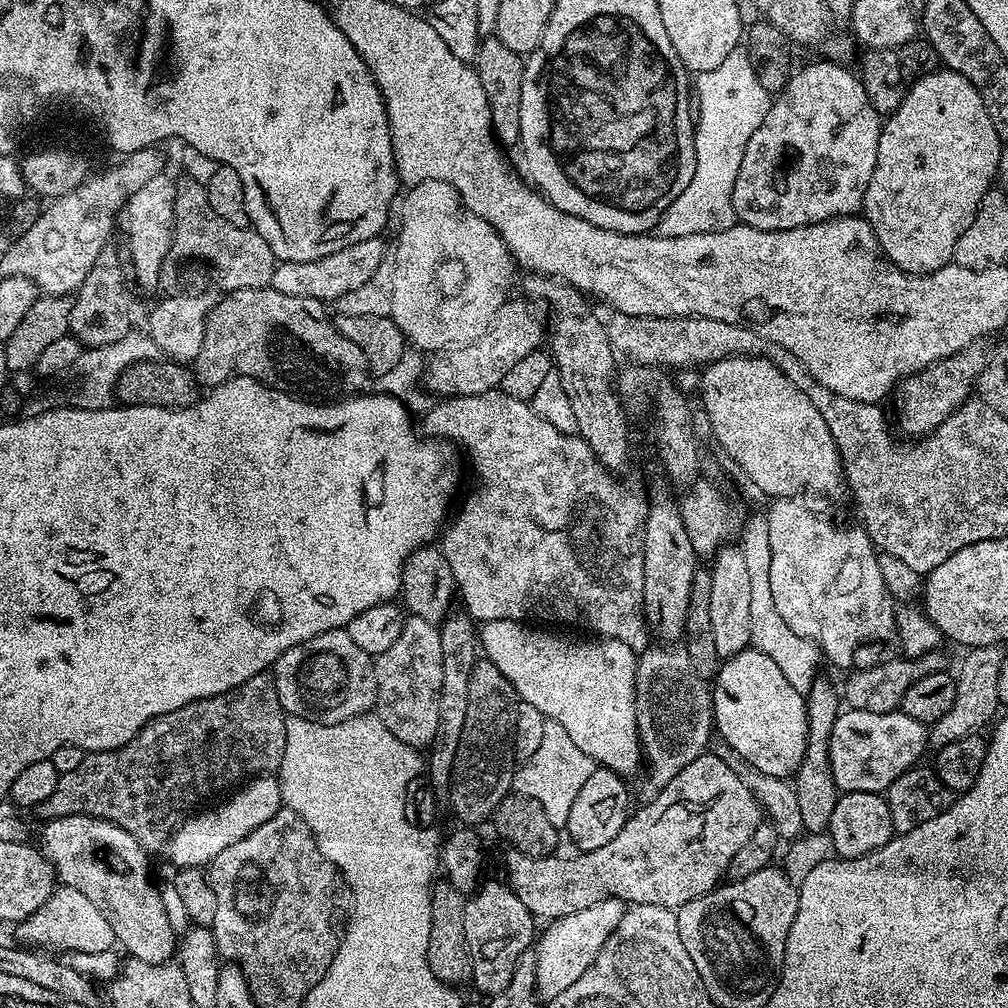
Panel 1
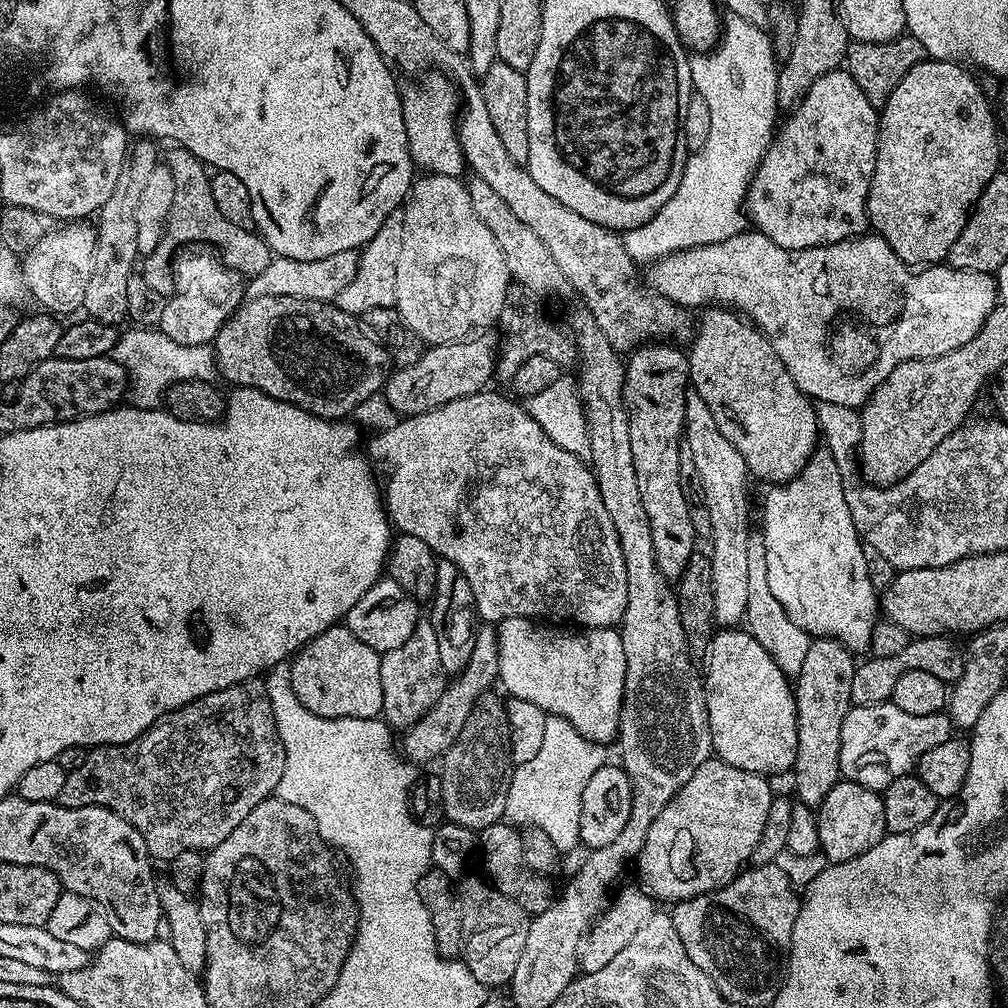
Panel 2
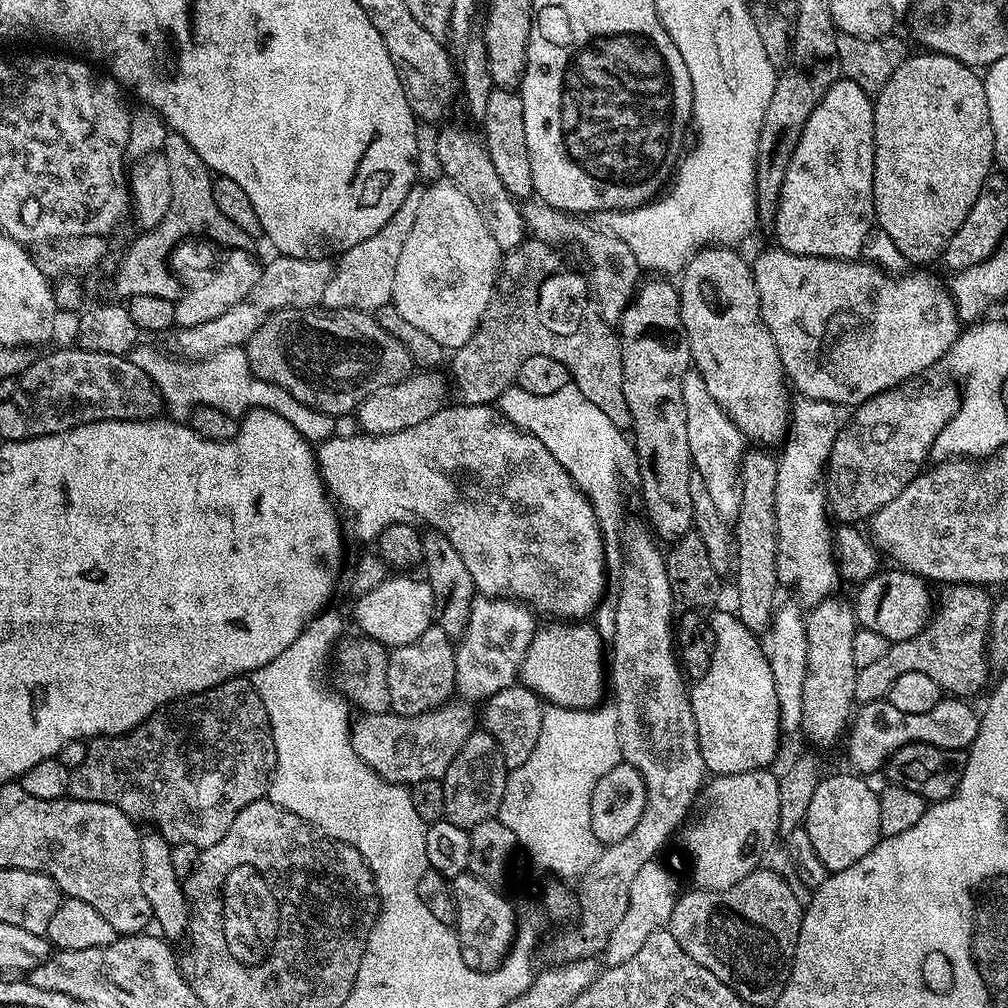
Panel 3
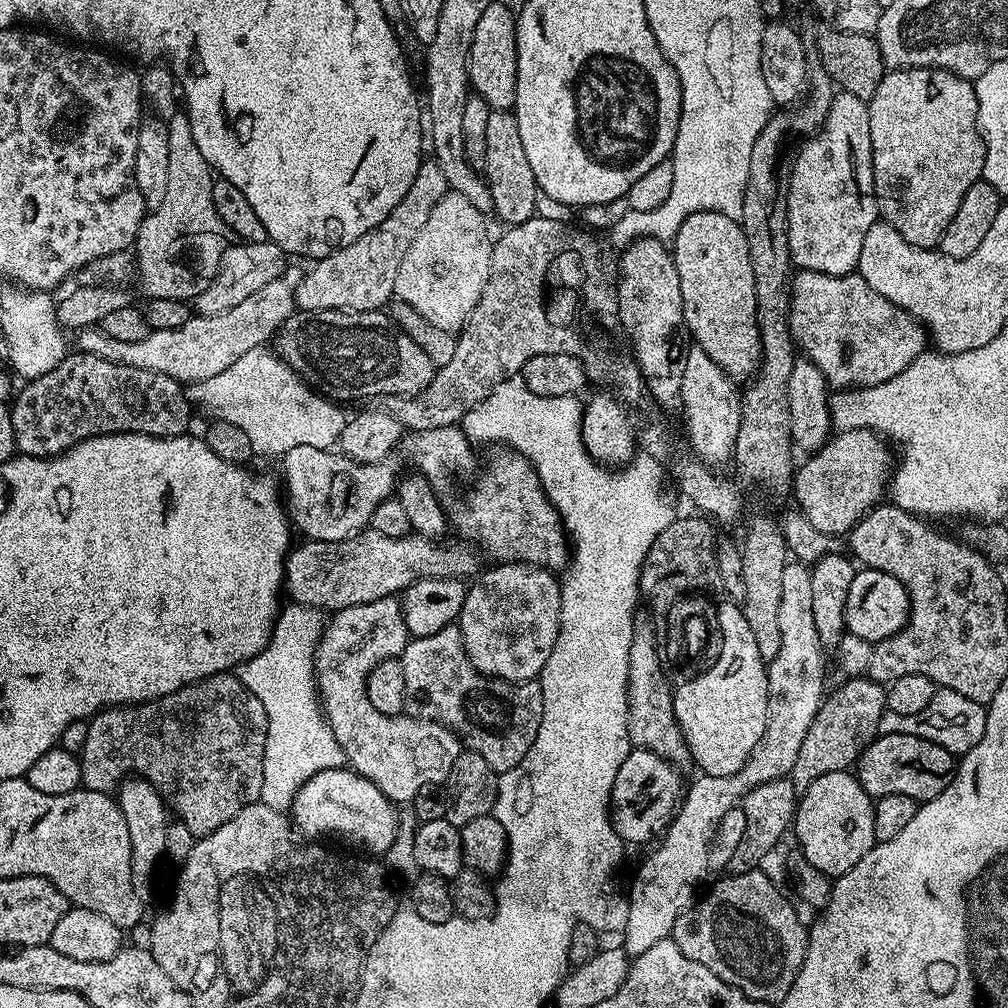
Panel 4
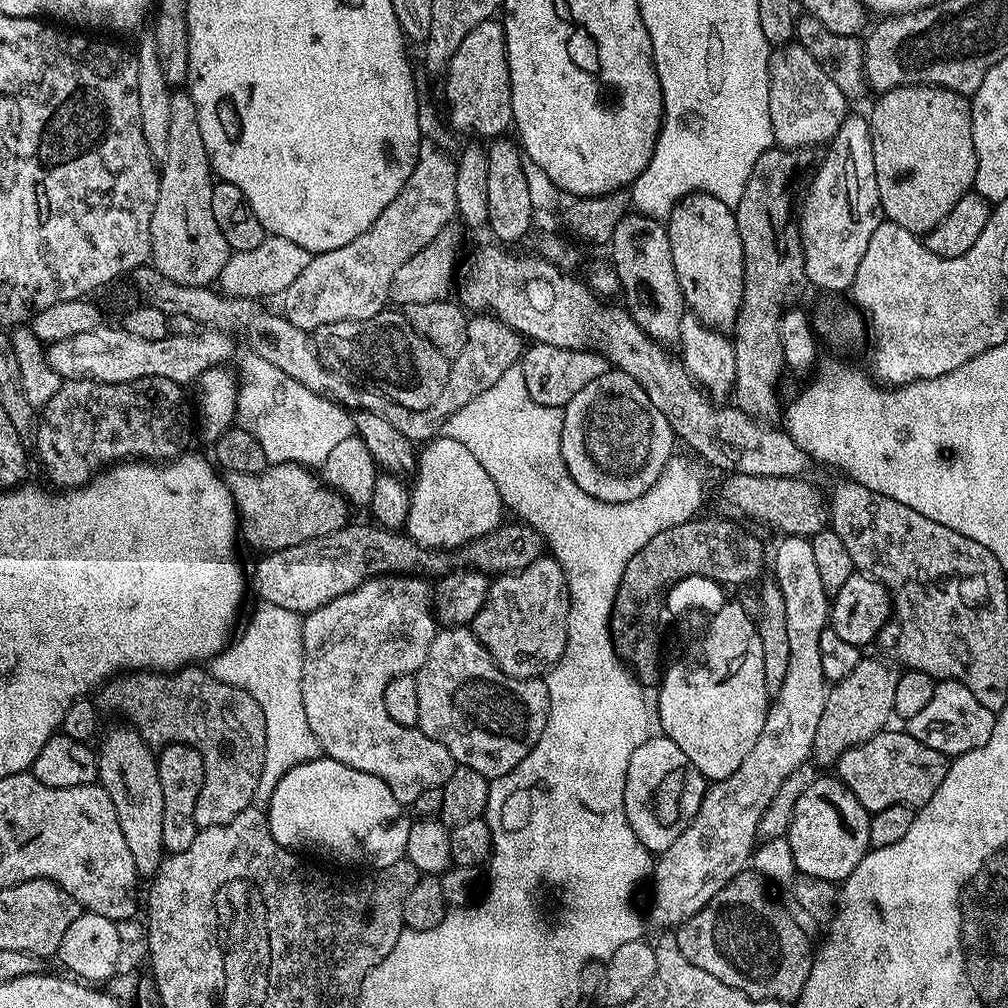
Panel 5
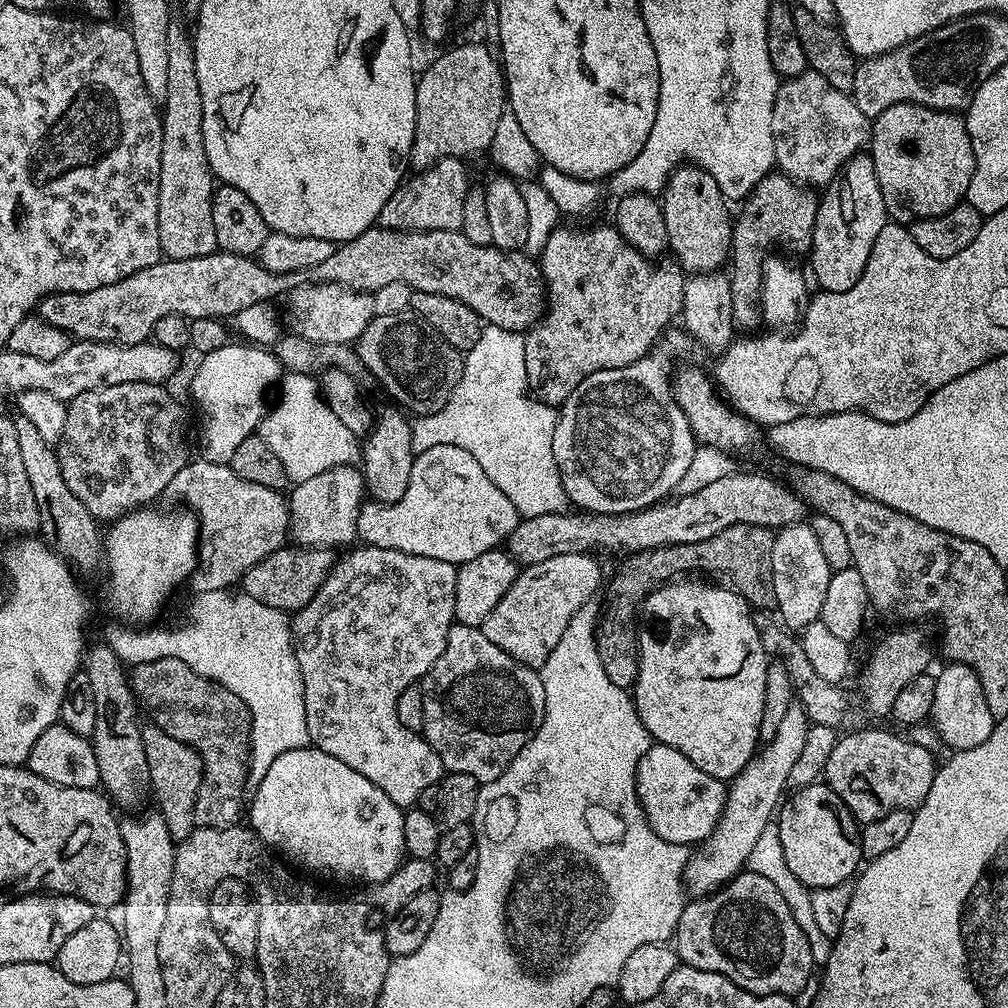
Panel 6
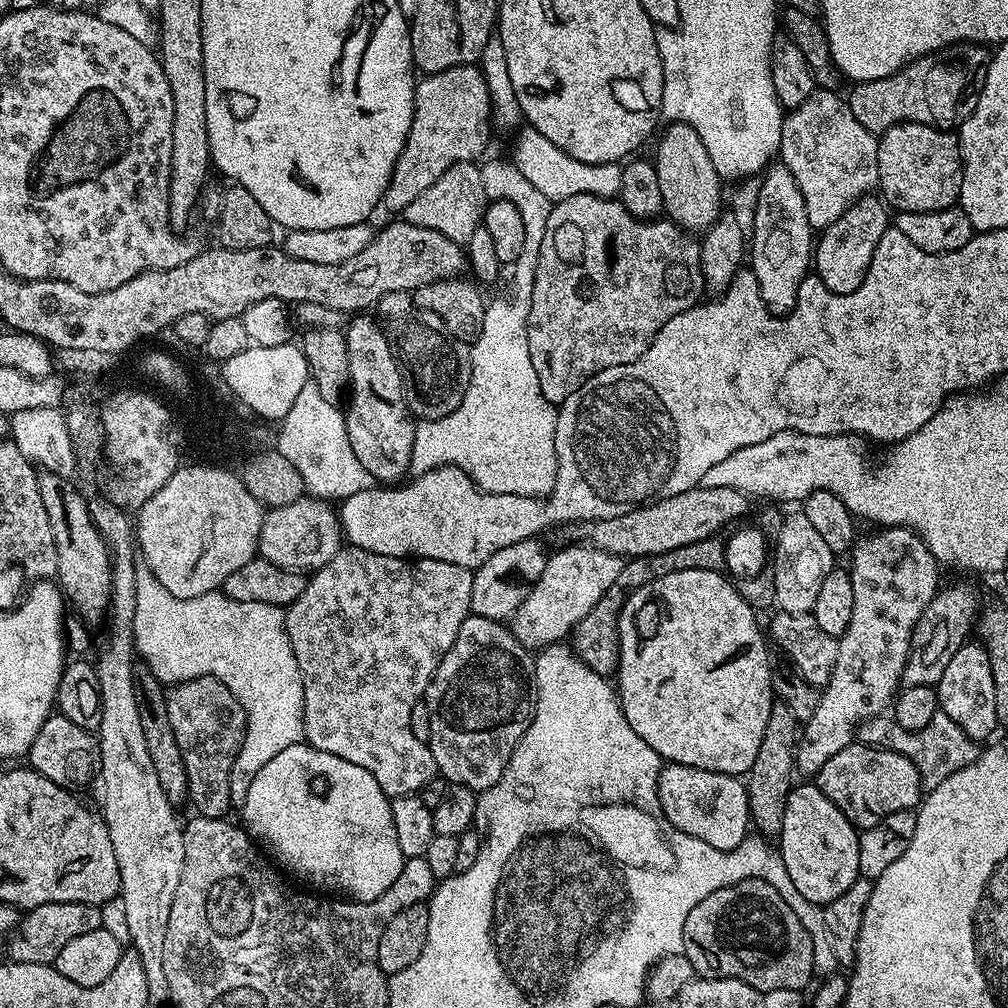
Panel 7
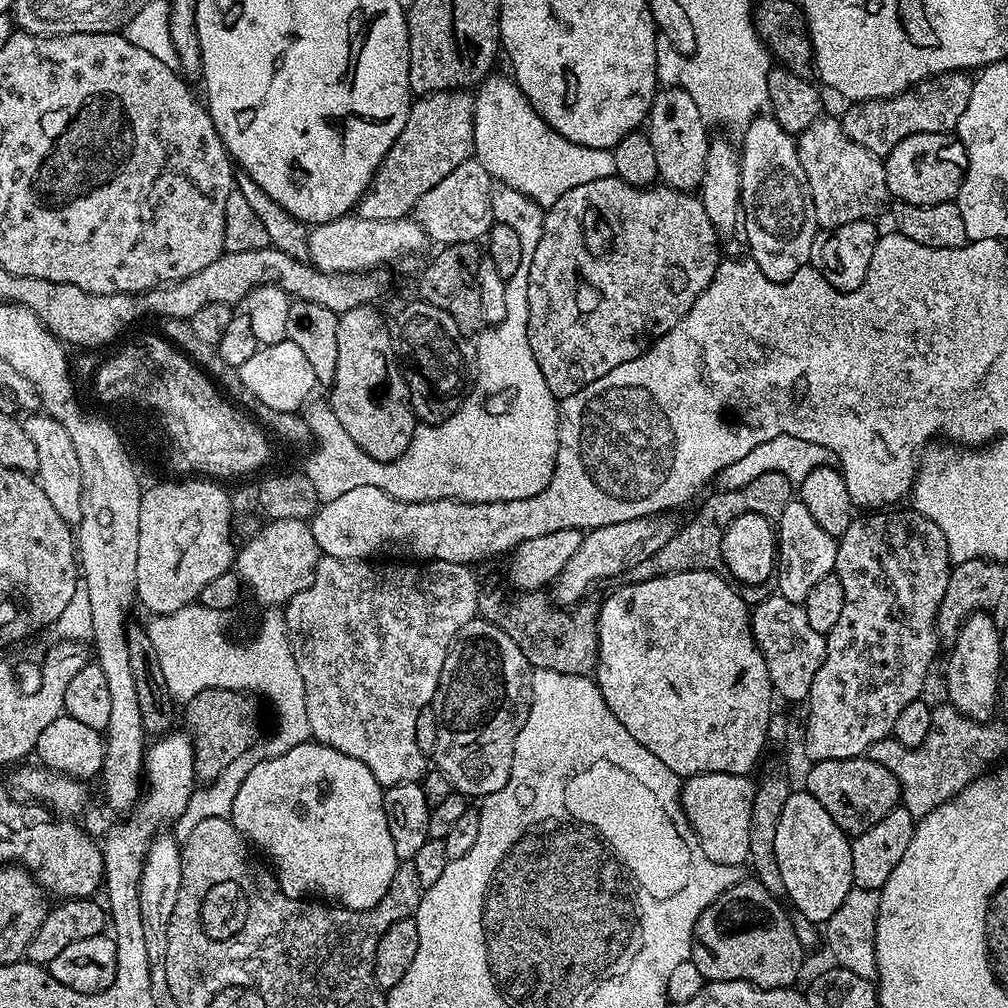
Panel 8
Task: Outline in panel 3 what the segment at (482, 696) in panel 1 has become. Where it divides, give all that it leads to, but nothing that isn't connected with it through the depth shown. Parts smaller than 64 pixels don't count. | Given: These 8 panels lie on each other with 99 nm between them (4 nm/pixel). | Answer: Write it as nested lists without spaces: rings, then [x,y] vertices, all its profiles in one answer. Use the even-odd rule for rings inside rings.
[[[487,730],[472,731],[466,738],[466,742],[462,742],[462,750],[458,750],[458,754],[454,754],[454,762],[450,762],[450,766],[442,778],[444,785],[444,819],[454,822],[454,826],[462,826],[469,830],[482,822],[493,819],[500,811],[500,803],[502,802],[502,794],[506,790],[508,773],[509,769],[505,768],[504,760],[500,756],[500,748],[496,744],[496,737]]]

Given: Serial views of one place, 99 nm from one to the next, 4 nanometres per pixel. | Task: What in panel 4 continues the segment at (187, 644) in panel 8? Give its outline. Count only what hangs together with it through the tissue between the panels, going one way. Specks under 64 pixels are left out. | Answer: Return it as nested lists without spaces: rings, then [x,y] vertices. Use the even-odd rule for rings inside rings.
[[[285,603],[266,647],[238,669],[241,682],[262,702],[268,719],[259,803],[282,813],[291,809],[296,792],[313,774],[345,763],[342,746],[338,746],[324,719],[316,691],[314,657],[325,623],[326,616],[321,609]]]

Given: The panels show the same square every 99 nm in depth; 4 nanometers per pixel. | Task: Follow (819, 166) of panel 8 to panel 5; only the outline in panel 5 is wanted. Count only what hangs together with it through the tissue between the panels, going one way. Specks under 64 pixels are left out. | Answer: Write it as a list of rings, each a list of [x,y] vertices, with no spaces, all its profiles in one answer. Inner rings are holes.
[[[795,42],[777,47],[768,63],[770,74],[770,126],[773,141],[789,150],[812,150],[815,144],[827,145],[850,115],[850,102],[826,78],[826,70],[811,54]]]

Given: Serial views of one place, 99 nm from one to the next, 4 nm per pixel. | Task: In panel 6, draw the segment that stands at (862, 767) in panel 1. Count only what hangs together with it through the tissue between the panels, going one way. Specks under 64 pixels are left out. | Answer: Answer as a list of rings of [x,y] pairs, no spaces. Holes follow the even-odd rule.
[[[948,662],[943,666],[945,668],[941,672],[935,673],[936,685],[934,686],[934,706],[930,717],[931,727],[936,729],[939,743],[945,744],[948,750],[961,752],[970,750],[974,746],[982,746],[982,742],[986,742],[986,738],[990,738],[994,723],[990,714],[990,706],[986,702],[986,694],[982,690],[982,682],[978,682],[978,674],[974,674],[974,670],[970,670],[970,666],[955,662]]]

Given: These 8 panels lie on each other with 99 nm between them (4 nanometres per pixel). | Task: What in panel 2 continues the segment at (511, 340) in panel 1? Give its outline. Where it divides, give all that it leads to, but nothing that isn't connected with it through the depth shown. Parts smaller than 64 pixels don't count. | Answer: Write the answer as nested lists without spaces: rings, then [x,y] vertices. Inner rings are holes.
[[[469,338],[466,340],[459,340],[457,344],[433,344],[431,346],[425,347],[424,352],[418,358],[418,362],[414,362],[409,368],[396,368],[395,371],[389,375],[388,379],[384,381],[384,387],[382,389],[382,393],[385,399],[388,400],[388,408],[391,411],[396,411],[400,413],[401,417],[405,416],[417,416],[418,414],[422,414],[423,412],[429,412],[430,410],[434,410],[435,408],[440,408],[445,404],[448,400],[457,400],[458,398],[462,398],[463,396],[469,396],[470,394],[474,394],[475,392],[483,392],[485,389],[489,387],[488,379],[491,381],[493,379],[495,370],[496,370],[496,357],[498,355],[497,349],[494,347],[494,344],[491,344],[488,340],[476,340],[480,338]]]

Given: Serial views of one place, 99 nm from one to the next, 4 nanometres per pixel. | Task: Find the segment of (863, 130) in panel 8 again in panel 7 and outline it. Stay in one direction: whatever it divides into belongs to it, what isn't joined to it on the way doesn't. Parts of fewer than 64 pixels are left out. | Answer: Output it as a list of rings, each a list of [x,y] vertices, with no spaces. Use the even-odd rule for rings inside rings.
[[[967,42],[948,44],[937,52],[931,52],[918,57],[917,60],[912,60],[905,68],[899,68],[886,78],[878,78],[861,84],[853,83],[851,85],[852,93],[847,93],[846,96],[848,109],[854,114],[854,118],[858,118],[858,122],[862,122],[862,126],[866,126],[866,130],[870,130],[873,134],[885,132],[890,126],[902,124],[905,120],[919,124],[933,124],[935,128],[945,130],[955,129],[963,124],[966,118],[970,118],[970,114],[978,102],[980,86],[984,83],[989,59],[990,52],[985,45]]]

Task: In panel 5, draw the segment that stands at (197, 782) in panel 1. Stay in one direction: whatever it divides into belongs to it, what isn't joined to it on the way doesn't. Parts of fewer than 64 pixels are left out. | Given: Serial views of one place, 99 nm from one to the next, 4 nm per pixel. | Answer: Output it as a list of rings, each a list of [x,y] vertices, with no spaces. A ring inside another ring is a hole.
[[[189,666],[174,672],[137,670],[107,681],[94,696],[96,707],[101,710],[109,708],[112,712],[124,711],[128,715],[127,723],[136,729],[136,733],[149,746],[188,744],[204,755],[202,794],[198,794],[194,806],[197,829],[222,826],[230,822],[230,818],[242,814],[242,810],[253,807],[266,754],[266,718],[262,714],[262,706],[258,706],[258,702],[245,688],[230,686],[214,678],[211,671],[204,669],[203,672],[200,668],[203,667]]]

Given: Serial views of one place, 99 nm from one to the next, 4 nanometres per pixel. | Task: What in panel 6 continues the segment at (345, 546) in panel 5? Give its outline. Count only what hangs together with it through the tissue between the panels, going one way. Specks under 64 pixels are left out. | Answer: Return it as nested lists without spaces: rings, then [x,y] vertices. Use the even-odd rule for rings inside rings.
[[[285,546],[246,570],[242,591],[250,598],[258,598],[258,602],[266,602],[266,606],[295,614],[308,605],[314,594],[318,594],[333,565],[334,552],[331,548]]]

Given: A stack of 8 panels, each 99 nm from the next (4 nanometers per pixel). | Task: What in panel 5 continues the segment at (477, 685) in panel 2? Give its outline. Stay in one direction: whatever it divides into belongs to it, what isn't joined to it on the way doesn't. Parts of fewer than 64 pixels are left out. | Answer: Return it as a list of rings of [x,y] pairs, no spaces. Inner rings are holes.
[[[545,554],[522,570],[497,575],[489,583],[486,602],[482,610],[478,610],[470,627],[506,675],[519,680],[535,680],[551,670],[566,650],[569,610],[568,578],[558,561]],[[412,574],[375,576],[350,594],[342,594],[342,598],[334,598],[334,602],[326,602],[326,606],[307,613],[303,617],[302,630],[302,706],[306,706],[306,722],[310,722],[314,738],[318,738],[321,753],[329,760],[337,760],[354,770],[382,778],[382,782],[390,786],[390,794],[394,794],[394,798],[405,806],[415,805],[416,799],[425,790],[443,788],[450,774],[454,774],[458,767],[450,750],[446,750],[442,742],[430,738],[419,727],[407,728],[394,722],[394,718],[386,712],[383,699],[379,695],[368,696],[368,676],[391,678],[401,675],[402,669],[417,667],[418,660],[408,652],[400,652],[396,645],[403,640],[408,644],[416,640],[416,592],[412,589],[416,578]]]

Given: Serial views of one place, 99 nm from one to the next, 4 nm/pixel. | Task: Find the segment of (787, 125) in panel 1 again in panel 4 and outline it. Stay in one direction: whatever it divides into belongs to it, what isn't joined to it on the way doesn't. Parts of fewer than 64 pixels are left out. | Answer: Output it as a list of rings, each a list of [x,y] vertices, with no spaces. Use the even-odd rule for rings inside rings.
[[[837,91],[820,131],[800,145],[788,187],[788,241],[790,258],[797,269],[831,276],[851,276],[860,267],[862,241],[866,230],[878,222],[872,147],[870,146],[870,114],[868,105],[854,94]]]

